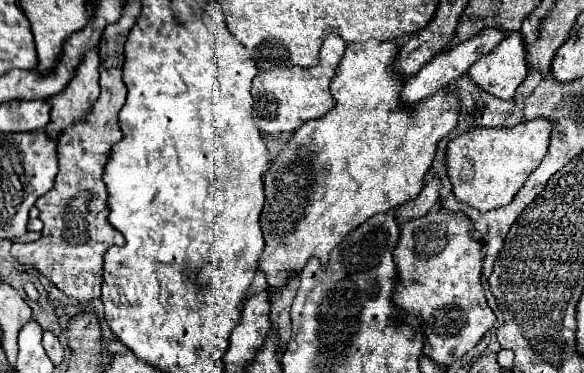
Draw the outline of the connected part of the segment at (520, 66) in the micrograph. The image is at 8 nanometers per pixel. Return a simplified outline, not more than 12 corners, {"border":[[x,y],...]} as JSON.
{"border":[[509,32],[467,76],[485,92],[511,100],[527,76],[521,34]]}

